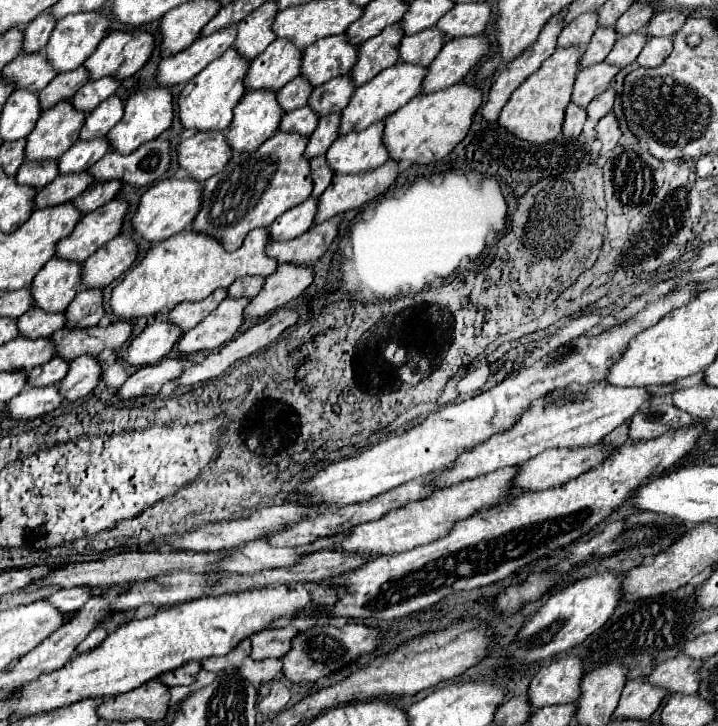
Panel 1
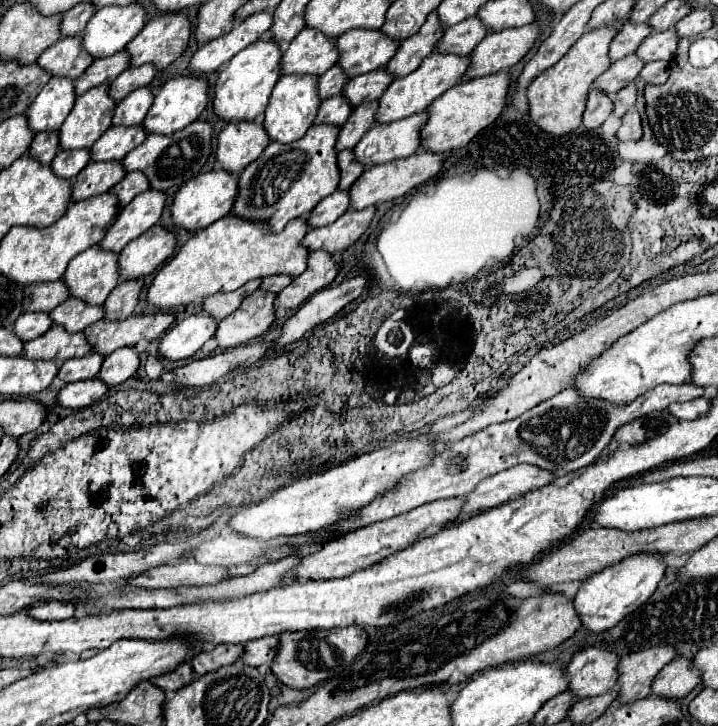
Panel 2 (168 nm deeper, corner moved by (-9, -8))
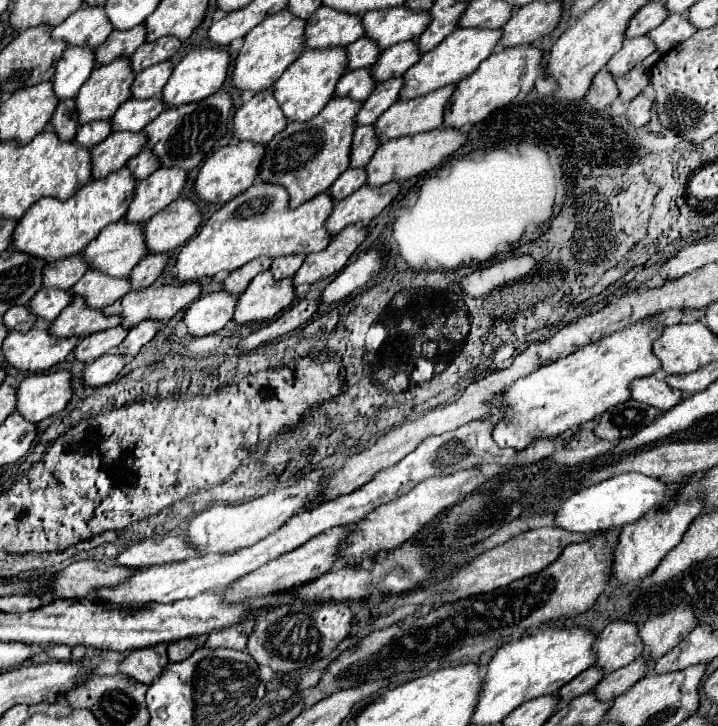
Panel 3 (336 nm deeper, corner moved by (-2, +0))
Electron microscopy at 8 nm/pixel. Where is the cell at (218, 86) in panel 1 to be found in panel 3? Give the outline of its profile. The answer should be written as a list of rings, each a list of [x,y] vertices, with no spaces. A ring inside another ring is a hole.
[[[288,8],[264,18],[258,26],[254,26],[246,34],[246,42],[240,48],[232,82],[240,90],[268,90],[274,86],[274,82],[284,74],[284,70],[306,50],[306,36],[304,36],[306,20],[294,16]]]

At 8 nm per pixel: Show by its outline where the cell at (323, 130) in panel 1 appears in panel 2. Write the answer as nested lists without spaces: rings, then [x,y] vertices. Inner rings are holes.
[[[365,102],[361,106],[357,106],[351,116],[347,118],[347,122],[341,126],[341,132],[337,136],[337,144],[335,144],[335,152],[341,150],[351,150],[359,138],[373,126],[373,114],[375,114],[375,106],[377,102]]]

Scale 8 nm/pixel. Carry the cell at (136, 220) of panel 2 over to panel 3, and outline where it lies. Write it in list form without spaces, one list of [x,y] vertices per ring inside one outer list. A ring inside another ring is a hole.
[[[158,168],[152,176],[138,182],[136,196],[124,218],[128,222],[148,222],[182,194],[186,178],[188,172],[182,168]]]

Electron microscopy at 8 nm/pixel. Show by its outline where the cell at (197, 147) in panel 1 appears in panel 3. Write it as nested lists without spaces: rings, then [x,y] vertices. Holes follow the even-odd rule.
[[[274,90],[256,92],[234,114],[236,140],[250,140],[256,144],[268,144],[288,124],[284,112],[274,98]]]

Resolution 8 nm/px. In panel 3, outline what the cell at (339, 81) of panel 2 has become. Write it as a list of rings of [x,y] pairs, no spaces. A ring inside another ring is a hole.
[[[360,38],[352,44],[348,44],[346,50],[348,50],[348,68],[350,70],[372,66],[382,54],[380,46],[370,38]]]

